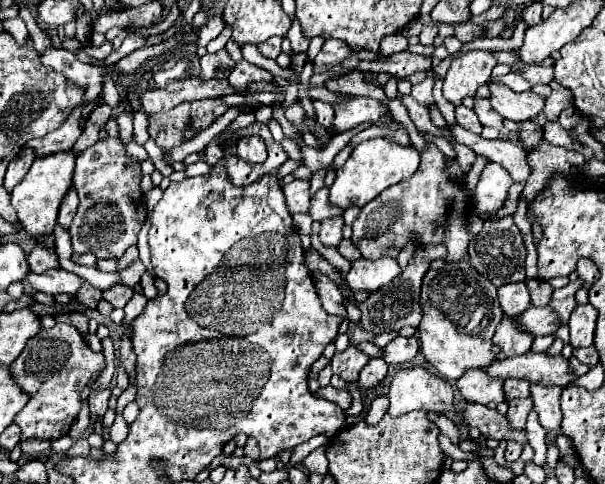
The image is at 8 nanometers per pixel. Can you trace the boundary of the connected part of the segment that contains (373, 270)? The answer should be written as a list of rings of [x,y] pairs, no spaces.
[[[359,257],[351,261],[351,269],[345,275],[347,285],[351,291],[377,291],[379,287],[387,285],[391,279],[395,279],[401,273],[395,259],[377,259],[369,261],[365,257]]]

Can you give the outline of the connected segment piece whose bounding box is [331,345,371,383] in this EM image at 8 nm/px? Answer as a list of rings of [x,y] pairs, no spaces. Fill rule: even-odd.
[[[353,345],[347,347],[343,353],[335,353],[333,359],[331,359],[331,367],[333,367],[333,373],[339,375],[341,379],[349,381],[349,383],[355,383],[357,377],[359,377],[359,371],[367,365],[371,357],[357,351]]]

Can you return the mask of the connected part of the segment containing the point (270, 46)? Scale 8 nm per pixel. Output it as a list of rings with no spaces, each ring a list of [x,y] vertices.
[[[273,37],[273,39],[267,39],[265,43],[257,45],[257,49],[261,51],[261,55],[269,57],[269,59],[277,59],[277,55],[281,53],[281,37]]]

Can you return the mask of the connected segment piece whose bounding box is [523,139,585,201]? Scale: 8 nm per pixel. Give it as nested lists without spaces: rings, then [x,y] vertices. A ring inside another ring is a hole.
[[[541,141],[539,147],[527,153],[531,175],[525,181],[523,197],[531,201],[537,193],[541,193],[555,171],[565,171],[567,175],[579,175],[585,165],[585,157],[579,151],[557,147],[549,141]]]

